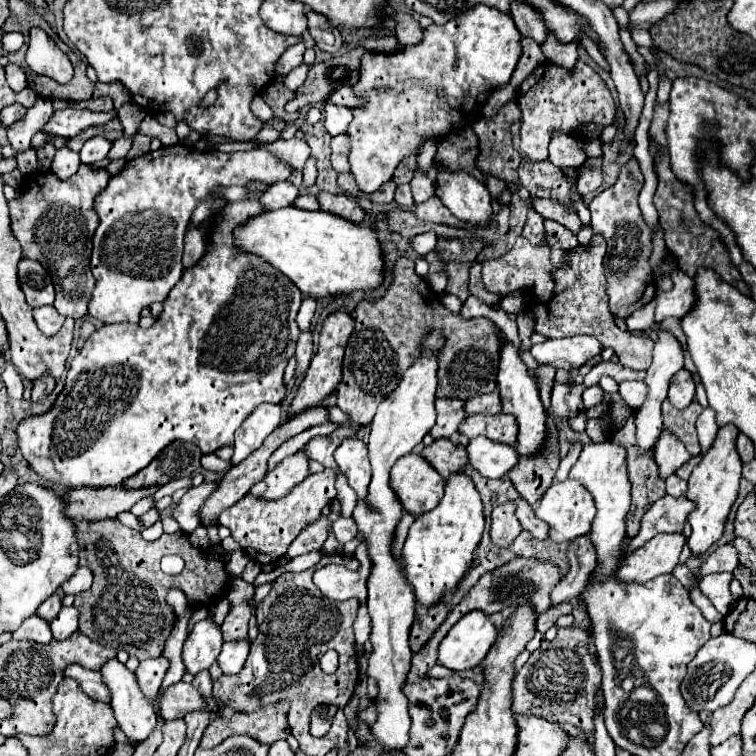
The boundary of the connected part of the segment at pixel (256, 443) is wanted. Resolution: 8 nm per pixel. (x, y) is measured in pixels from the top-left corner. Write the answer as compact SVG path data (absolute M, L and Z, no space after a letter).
M273 403L259 405L243 421L243 425L235 433L231 465L237 465L245 457L249 457L257 447L261 447L261 443L265 441L265 437L271 431L275 431L279 425L281 425L281 407L279 405L273 405Z

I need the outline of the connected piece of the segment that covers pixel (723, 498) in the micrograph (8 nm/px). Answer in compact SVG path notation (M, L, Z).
M733 425L721 427L713 447L703 457L703 461L693 469L693 473L687 481L687 495L685 497L695 503L693 513L689 513L691 537L687 539L687 547L691 549L693 555L705 553L723 535L727 515L731 511L731 505L737 499L739 481L741 481L741 459L737 457L737 449L735 449L737 435L739 435L737 427L733 427Z

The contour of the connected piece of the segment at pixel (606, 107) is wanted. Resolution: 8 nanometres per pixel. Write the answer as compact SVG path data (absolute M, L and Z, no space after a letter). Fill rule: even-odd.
M577 61L573 71L565 71L555 65L539 65L519 87L517 103L523 111L521 117L521 151L533 159L543 161L549 157L547 145L551 141L551 131L559 129L565 133L577 133L583 123L611 125L615 117L615 105L607 85L601 77L583 61Z

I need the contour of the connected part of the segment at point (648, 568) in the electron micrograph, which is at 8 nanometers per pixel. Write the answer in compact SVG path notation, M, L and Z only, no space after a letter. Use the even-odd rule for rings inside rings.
M661 533L647 541L641 549L635 549L619 567L621 581L649 581L657 575L671 573L679 563L681 549L685 545L683 533Z

